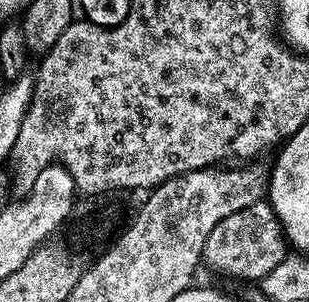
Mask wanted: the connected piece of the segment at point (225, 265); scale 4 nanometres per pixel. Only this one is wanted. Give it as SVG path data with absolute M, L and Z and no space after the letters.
M261 200L231 217L223 217L205 242L201 250L204 266L214 267L217 271L226 271L237 279L255 279L262 281L269 275L287 254L287 240L281 223L273 213L273 207L266 200Z

